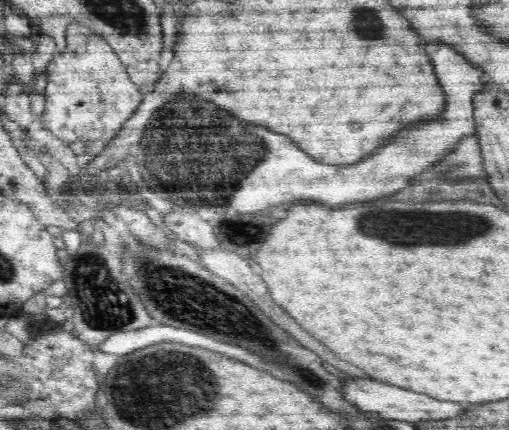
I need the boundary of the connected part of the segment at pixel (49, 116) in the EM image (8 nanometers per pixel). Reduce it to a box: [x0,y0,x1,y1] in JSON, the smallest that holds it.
[38,22,145,143]

